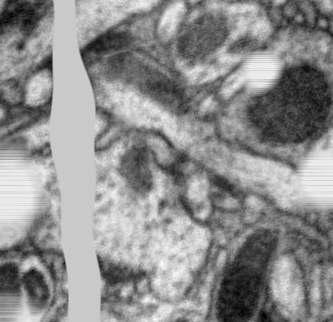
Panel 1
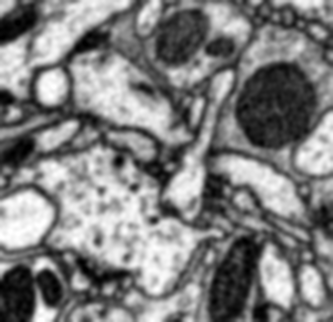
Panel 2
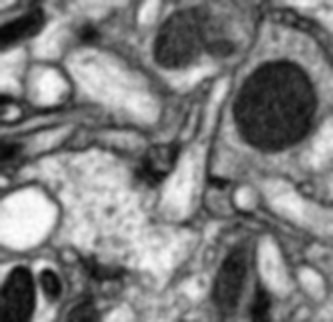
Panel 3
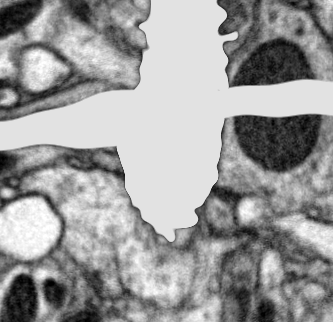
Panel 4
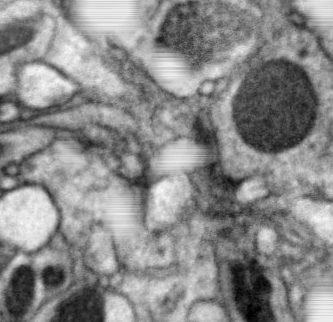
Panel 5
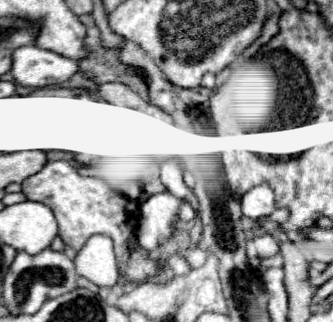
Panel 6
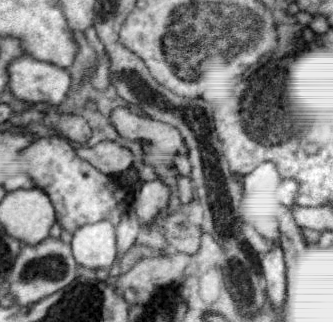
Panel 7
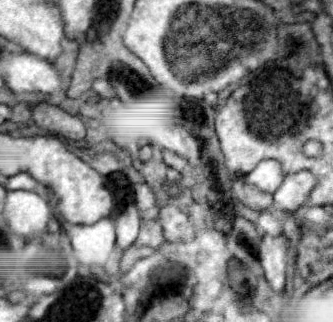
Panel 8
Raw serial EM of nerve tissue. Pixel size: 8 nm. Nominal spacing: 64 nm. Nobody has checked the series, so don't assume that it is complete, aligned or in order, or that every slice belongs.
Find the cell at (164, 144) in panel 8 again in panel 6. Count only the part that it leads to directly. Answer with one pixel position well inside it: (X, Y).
(126, 101)

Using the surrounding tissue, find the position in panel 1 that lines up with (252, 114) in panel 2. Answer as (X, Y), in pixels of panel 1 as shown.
(263, 114)

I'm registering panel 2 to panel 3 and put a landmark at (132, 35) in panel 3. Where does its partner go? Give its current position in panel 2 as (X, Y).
(132, 35)

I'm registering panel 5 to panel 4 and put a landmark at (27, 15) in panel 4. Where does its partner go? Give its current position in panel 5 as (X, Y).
(30, 31)

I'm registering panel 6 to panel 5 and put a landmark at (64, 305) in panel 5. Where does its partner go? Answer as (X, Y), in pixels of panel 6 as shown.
(64, 309)

